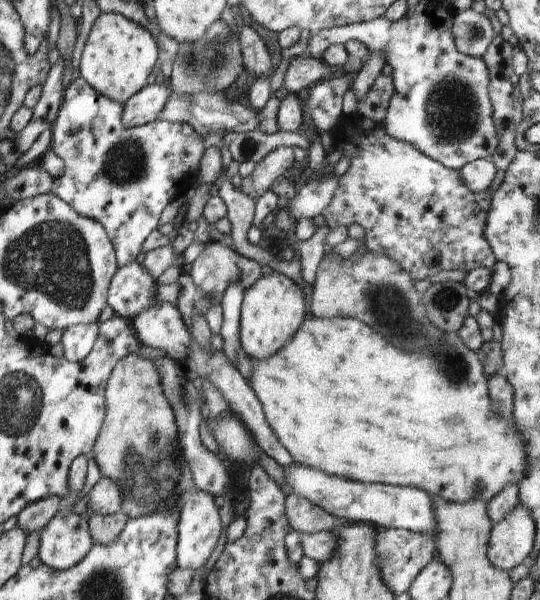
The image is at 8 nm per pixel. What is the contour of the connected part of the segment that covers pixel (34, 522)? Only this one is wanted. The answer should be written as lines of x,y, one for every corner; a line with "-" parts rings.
49,496
29,503
19,512
16,525
26,534
39,532
60,511
59,501
61,501
59,496

